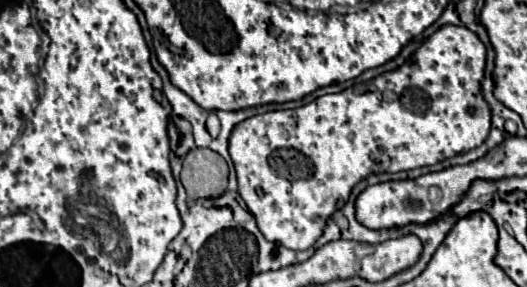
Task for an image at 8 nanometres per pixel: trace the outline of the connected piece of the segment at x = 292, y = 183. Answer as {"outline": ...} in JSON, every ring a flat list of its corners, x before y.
{"outline":[[446,24,440,30,436,30,432,36,428,36,406,64,402,64,400,68,396,68,392,72,384,72,384,74,380,74,380,76,376,76,368,82,350,86,350,88,346,88,338,94,324,94,324,96,304,104,302,108,272,110,272,112,256,114,256,116,246,118,240,124,236,124,232,134,230,134,230,140,228,140,228,152,230,152,230,158,232,158,234,168,236,168,240,196,246,202,250,214,256,218,256,224,258,224,260,232,264,234,264,238,270,240,270,242,282,244,286,248,292,248,292,250,306,250,318,240,318,236,322,234,322,230,326,226,326,220,340,206,344,206,350,190,354,188,354,184,358,184,368,174,372,174,372,172,402,172,402,170,432,166,436,162,452,158,454,154,462,154,462,152,468,152,468,150,480,146,480,142,484,142,484,138,488,136,488,126,490,126,490,110,488,110,488,104,484,102,484,98,480,94,480,80,484,76,484,64,486,64,486,48,480,42,480,38,472,30,468,30,466,26]]}

